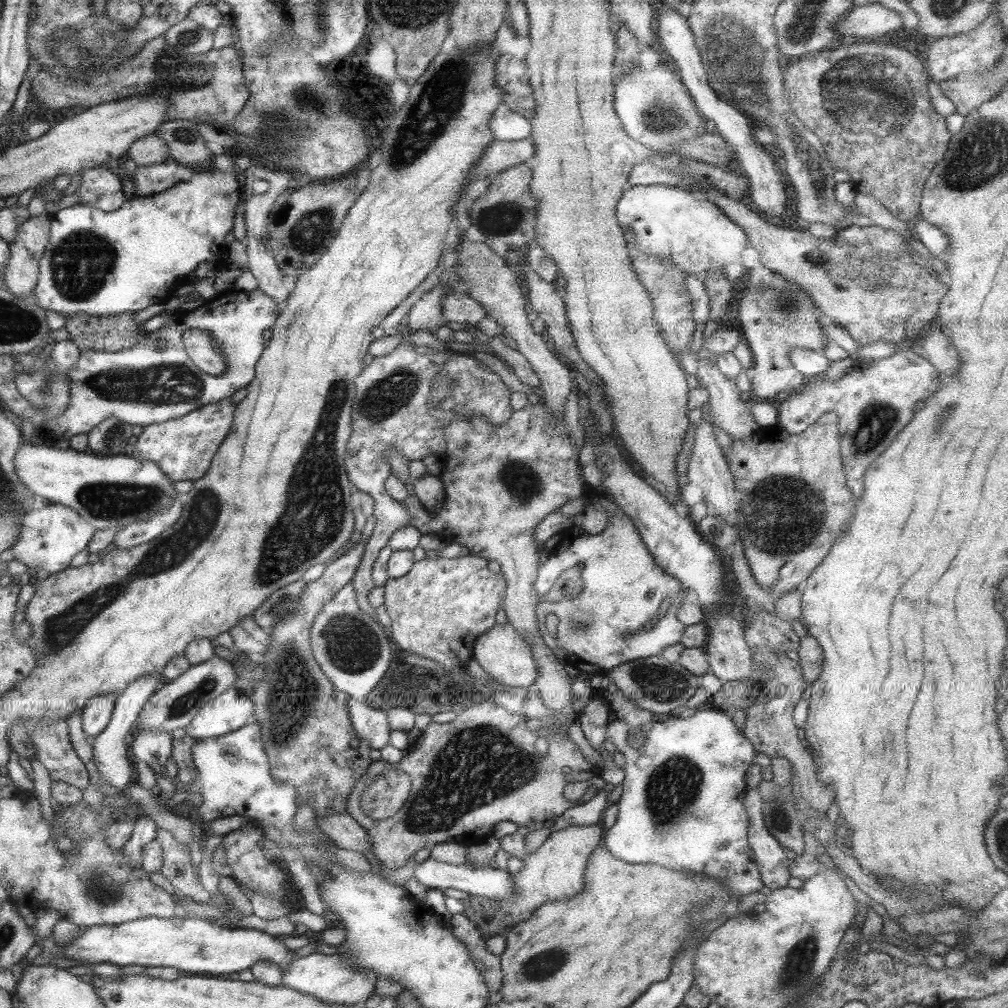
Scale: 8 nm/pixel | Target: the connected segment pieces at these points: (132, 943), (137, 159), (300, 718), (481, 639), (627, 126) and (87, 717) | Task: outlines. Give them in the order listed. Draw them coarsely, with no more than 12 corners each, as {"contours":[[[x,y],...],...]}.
{"contours":[[[195,918],[97,925],[81,962],[226,977],[295,959],[280,938]],[[153,132],[135,140],[125,158],[136,167],[169,160],[164,141]],[[363,540],[267,634],[253,718],[275,784],[314,819],[345,813],[372,764],[311,657],[317,612]],[[507,623],[473,642],[472,659],[503,688],[537,679],[530,645]],[[659,63],[614,76],[626,136],[667,152],[705,133],[679,76]],[[116,694],[83,705],[81,731],[89,744],[109,722]]]}

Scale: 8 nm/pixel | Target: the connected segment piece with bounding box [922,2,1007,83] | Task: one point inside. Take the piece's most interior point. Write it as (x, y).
(977, 50)

